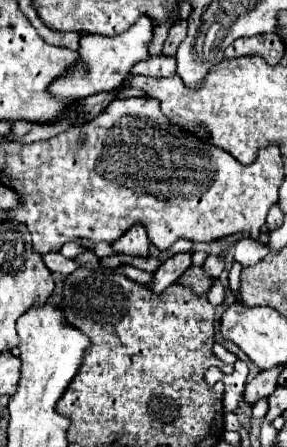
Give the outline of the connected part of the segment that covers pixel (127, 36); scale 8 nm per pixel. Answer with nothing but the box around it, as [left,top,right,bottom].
[51,17,153,99]

